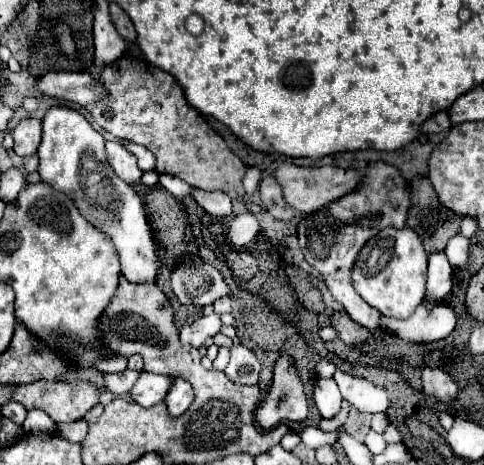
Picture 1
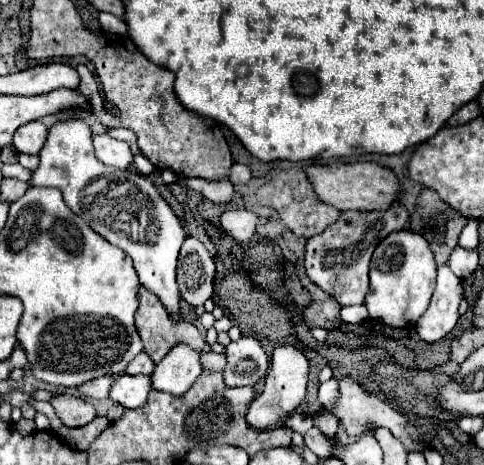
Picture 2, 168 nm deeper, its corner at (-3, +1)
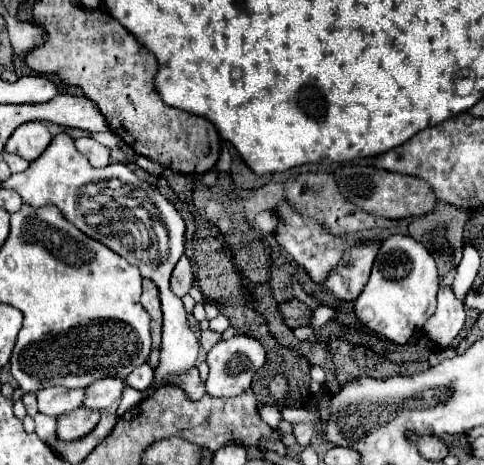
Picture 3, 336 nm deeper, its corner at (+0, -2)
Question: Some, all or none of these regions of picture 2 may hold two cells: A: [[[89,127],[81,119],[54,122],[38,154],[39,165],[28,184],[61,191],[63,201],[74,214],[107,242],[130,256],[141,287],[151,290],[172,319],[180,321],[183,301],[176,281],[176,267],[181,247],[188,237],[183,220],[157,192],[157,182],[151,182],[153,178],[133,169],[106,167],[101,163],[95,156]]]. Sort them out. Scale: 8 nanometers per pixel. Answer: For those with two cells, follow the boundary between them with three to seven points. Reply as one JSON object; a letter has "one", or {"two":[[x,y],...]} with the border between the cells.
{"A":"one"}

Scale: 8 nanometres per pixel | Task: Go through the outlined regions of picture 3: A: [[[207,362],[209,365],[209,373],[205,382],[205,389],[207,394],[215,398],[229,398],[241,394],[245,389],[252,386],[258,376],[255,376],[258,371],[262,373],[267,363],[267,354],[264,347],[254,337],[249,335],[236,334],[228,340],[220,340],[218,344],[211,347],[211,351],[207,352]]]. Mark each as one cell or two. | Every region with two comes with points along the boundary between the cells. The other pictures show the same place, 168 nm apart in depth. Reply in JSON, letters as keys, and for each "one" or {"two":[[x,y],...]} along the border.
{"A":"one"}

